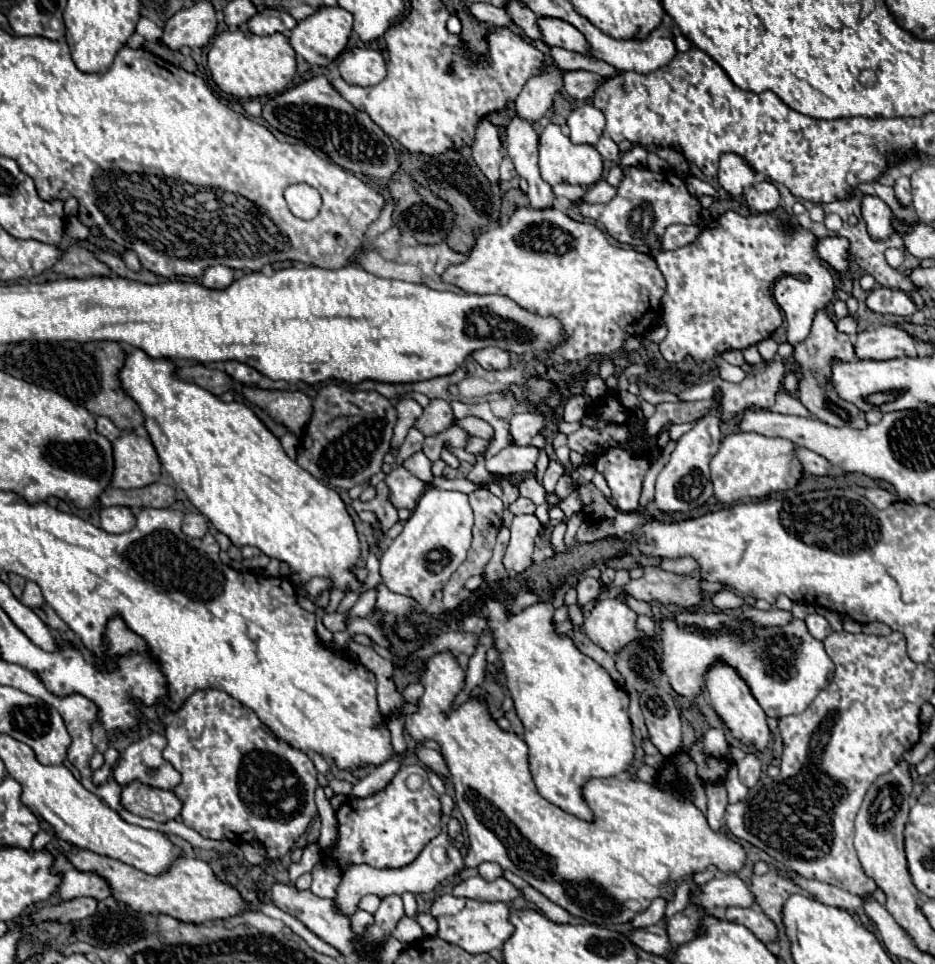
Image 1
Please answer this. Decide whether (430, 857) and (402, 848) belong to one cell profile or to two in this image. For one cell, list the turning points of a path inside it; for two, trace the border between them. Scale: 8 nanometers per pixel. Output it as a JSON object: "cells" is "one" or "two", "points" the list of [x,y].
{"cells":"two","points":[[351,867],[359,864],[368,864],[376,869],[399,869],[410,865],[410,863],[413,863],[418,858],[422,849],[441,833],[442,813]]}

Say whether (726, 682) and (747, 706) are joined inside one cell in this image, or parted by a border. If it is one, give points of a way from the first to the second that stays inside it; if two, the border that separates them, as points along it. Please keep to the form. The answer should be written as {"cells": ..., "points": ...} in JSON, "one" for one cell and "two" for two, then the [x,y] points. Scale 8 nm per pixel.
{"cells":"one","points":[[732,697]]}

